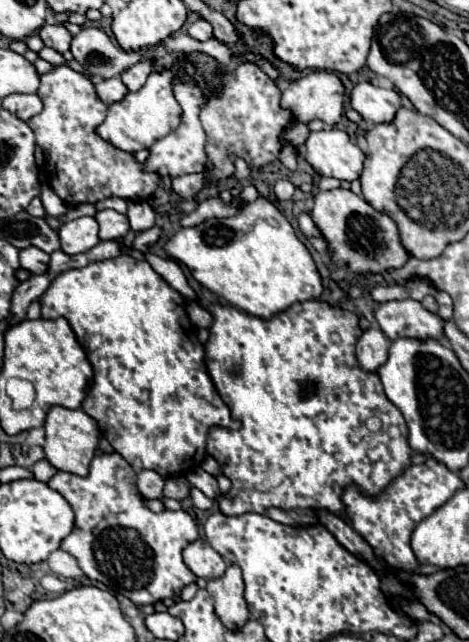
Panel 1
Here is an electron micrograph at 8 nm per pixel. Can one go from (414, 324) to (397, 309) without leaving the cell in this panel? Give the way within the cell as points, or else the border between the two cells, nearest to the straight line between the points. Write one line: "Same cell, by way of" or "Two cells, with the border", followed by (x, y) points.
Same cell, by way of (407, 315)

